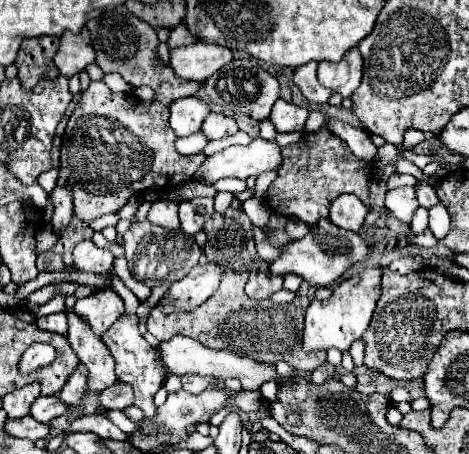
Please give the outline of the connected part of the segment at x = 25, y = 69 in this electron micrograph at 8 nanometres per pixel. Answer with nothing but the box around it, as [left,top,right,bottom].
[16,37,58,89]

